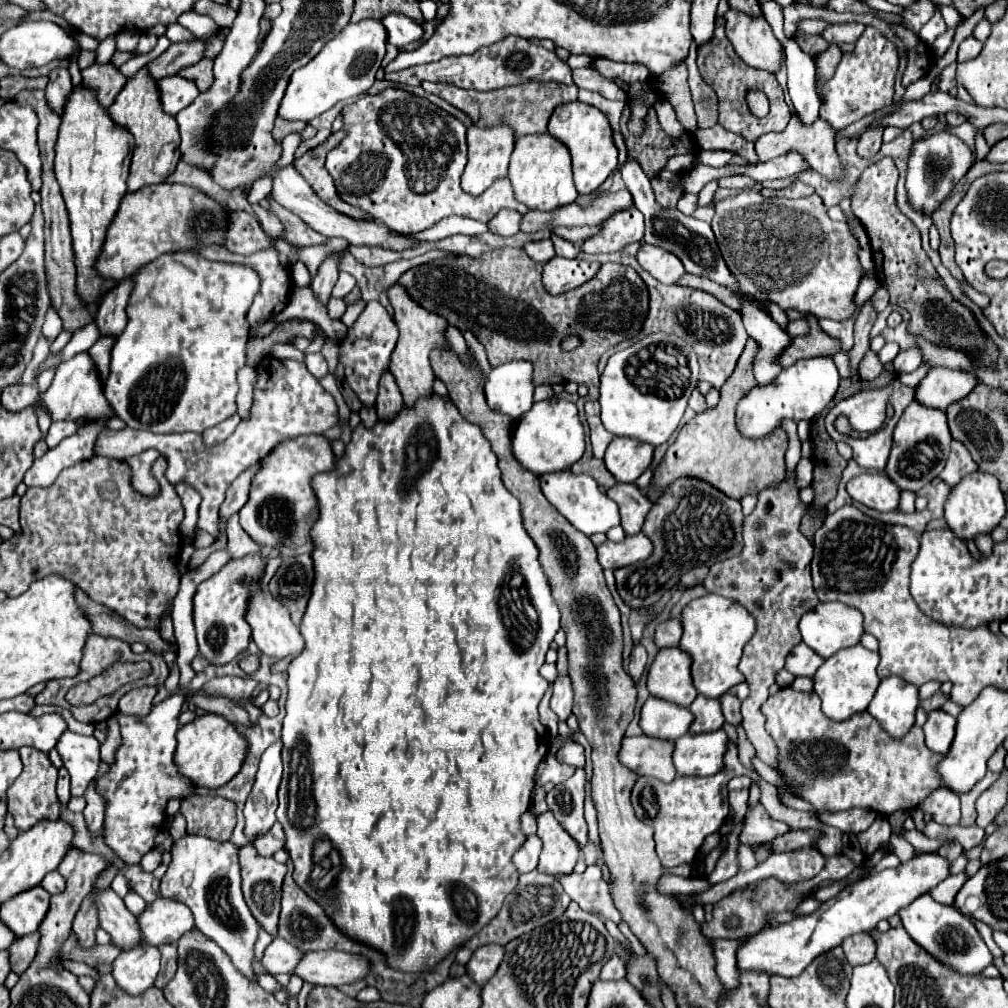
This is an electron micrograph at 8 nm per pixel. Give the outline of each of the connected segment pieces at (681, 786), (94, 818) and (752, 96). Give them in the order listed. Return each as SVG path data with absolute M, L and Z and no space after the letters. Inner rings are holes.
M731 740L728 742L728 750L724 755L725 771L715 773L711 777L675 777L671 783L661 783L659 779L653 777L639 777L637 783L633 785L631 791L631 805L635 809L635 815L639 821L651 825L655 829L655 843L657 843L657 855L661 865L665 869L691 863L703 845L705 837L713 831L717 831L723 821L729 815L729 803L727 803L727 783L731 777L746 775L751 777L752 783L757 783L761 787L761 803L769 811L773 819L785 821L791 829L821 829L823 837L817 841L817 847L821 847L821 853L825 857L837 857L841 853L841 837L843 833L835 827L823 825L819 819L815 819L811 813L805 811L795 811L787 805L783 805L777 799L777 791L773 789L771 783L763 780L756 772L745 769L739 763L738 750ZM653 799L657 803L657 813L653 813Z
M93 779L89 783L89 789L85 791L85 799L87 799L87 807L85 807L85 821L89 825L89 829L97 835L103 827L103 819L105 819L105 799L103 795L97 791L97 779Z
M759 91L749 93L749 95L747 95L747 103L749 103L749 107L751 107L751 113L755 113L755 115L765 115L765 113L769 111L769 101L767 101L767 97L765 97L763 93L759 93Z

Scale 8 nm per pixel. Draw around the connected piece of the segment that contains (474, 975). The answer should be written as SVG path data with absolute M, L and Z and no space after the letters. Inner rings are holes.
M483 945L483 947L473 951L473 957L465 965L467 975L479 987L483 987L495 975L501 959L503 959L503 947L499 947L499 945Z

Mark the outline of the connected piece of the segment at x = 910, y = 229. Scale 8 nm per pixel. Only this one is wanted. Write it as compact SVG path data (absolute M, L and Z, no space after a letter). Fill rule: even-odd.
M883 157L877 163L869 165L857 183L853 185L851 211L861 223L871 241L873 263L879 283L889 291L891 305L903 307L909 311L909 333L931 341L933 345L953 347L955 351L967 353L975 367L993 367L999 359L999 347L993 339L979 327L975 315L969 307L963 307L953 299L951 291L945 287L943 279L937 275L931 259L921 247L921 233L915 223L901 213L895 201L899 171L891 157Z

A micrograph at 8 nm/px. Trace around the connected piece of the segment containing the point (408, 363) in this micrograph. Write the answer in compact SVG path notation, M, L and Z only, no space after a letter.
M395 283L395 285L391 285L387 289L387 297L389 297L389 303L395 309L393 319L395 319L397 327L399 327L399 341L397 341L395 351L391 355L389 371L393 373L399 389L401 389L403 401L407 405L411 405L411 403L417 401L417 397L425 397L425 395L429 395L433 391L431 385L433 385L435 375L433 375L433 369L429 365L429 351L435 349L435 347L447 347L445 337L443 337L447 321L441 315L437 315L433 311L427 311L421 305L417 305L409 297L407 289L403 285L399 285L399 283Z

